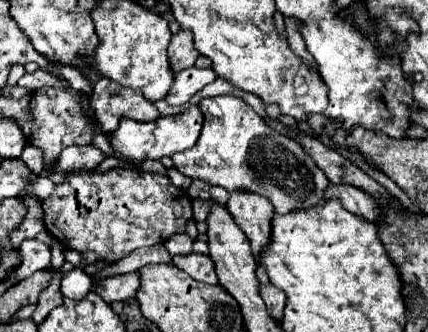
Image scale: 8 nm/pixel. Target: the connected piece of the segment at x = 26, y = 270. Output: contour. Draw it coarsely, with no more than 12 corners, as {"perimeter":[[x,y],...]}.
{"perimeter":[[24,240],[18,280],[42,268],[50,268],[50,248],[42,242]]}

